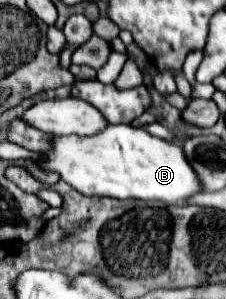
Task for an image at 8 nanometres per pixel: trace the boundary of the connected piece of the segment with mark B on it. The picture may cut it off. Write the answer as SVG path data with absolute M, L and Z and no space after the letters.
M108 125L96 137L54 137L52 151L44 155L48 161L40 165L60 173L64 181L84 195L184 205L190 197L204 191L198 173L180 145L148 135L144 129L132 125Z

